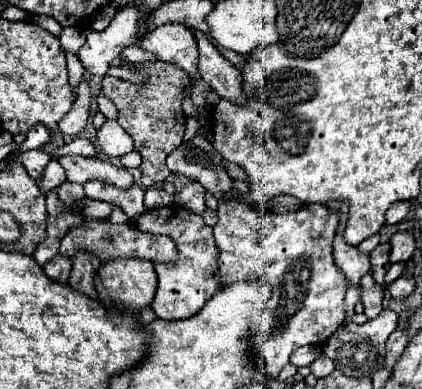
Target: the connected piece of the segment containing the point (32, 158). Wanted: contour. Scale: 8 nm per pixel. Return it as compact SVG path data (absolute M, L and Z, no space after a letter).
M31 150L31 152L21 152L17 160L27 168L27 172L33 176L33 180L37 180L41 176L45 164L51 160L51 156L41 150Z

